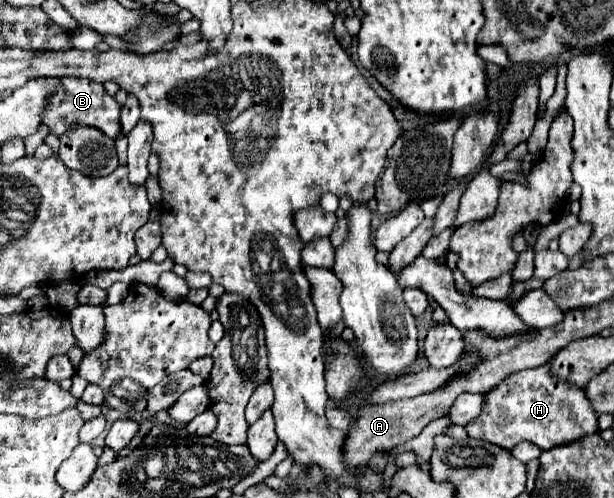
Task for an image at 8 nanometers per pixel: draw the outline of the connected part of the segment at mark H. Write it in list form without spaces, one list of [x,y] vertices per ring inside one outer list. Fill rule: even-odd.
[[[548,365],[524,369],[506,377],[498,387],[486,393],[486,403],[478,419],[466,425],[474,439],[490,441],[504,449],[512,449],[520,441],[530,441],[542,451],[572,443],[584,435],[598,433],[598,417],[580,387],[568,387],[550,375]]]

